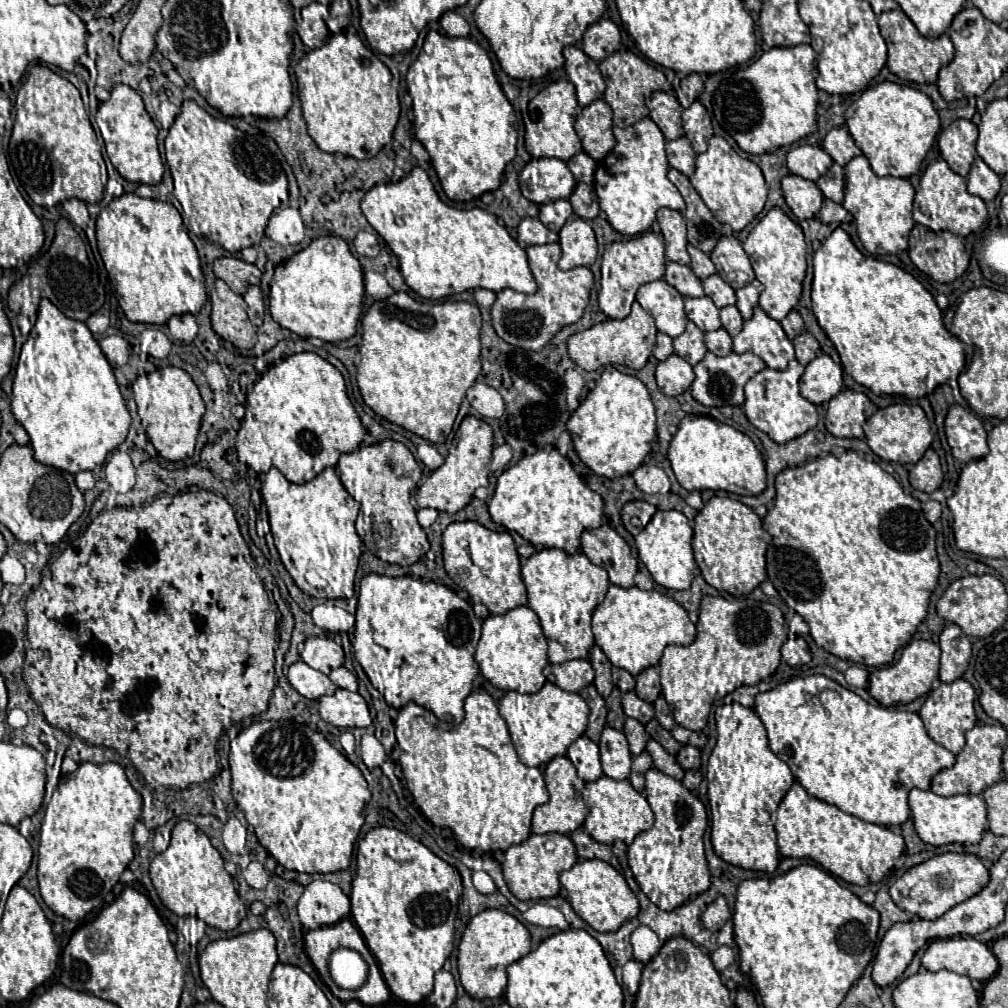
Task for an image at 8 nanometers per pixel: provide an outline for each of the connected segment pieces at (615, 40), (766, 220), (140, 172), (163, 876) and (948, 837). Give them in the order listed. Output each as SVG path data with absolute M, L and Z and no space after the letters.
M598 20L590 24L582 38L582 50L596 62L604 60L620 48L620 30L612 20Z
M772 208L742 242L742 248L752 260L756 280L764 286L760 294L760 308L774 320L782 320L800 300L802 282L806 276L806 242L802 228L780 208Z
M126 84L114 86L110 90L110 98L98 106L96 124L100 126L102 138L106 142L110 162L126 180L140 184L158 184L162 180L164 164L158 152L158 128L154 126L136 90L128 88Z
M182 820L174 826L168 850L156 854L156 858L150 862L150 878L162 904L166 904L166 908L178 916L198 916L208 926L226 932L234 930L246 916L246 908L236 894L232 876L224 870L220 852L210 844L208 836L188 820Z
M910 790L910 810L912 810L912 820L918 836L932 846L944 846L944 844L978 844L982 840L982 834L988 828L986 820L986 804L982 796L966 794L966 796L938 796L930 790Z

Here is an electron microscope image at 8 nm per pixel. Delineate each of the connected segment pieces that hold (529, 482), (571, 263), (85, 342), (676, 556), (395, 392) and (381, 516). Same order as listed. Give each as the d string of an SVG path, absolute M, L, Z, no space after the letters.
M556 448L536 450L524 456L498 476L496 492L488 504L490 516L506 530L516 530L534 546L560 548L568 554L580 550L580 534L584 528L602 524L604 500L592 492Z
M570 218L560 230L562 258L558 262L560 270L570 270L576 266L592 266L598 250L596 238L590 224L582 218Z
M50 300L40 302L36 324L22 346L14 376L11 411L30 436L34 458L40 464L48 464L72 474L102 466L106 456L126 440L130 426L130 414L116 384L114 370L102 354L92 332L84 322L64 316Z
M658 510L656 516L652 516L652 520L646 524L646 528L634 540L636 540L638 556L644 562L644 566L648 568L648 572L652 574L656 584L660 584L664 588L672 588L672 590L690 588L696 562L694 562L694 554L692 554L692 546L690 546L692 528L688 524L688 518L682 512Z
M406 292L374 302L362 318L364 336L360 342L362 360L358 364L358 388L364 402L382 418L422 436L432 444L442 444L450 434L466 390L476 382L480 362L480 310L472 302L432 302L416 300Z
M384 440L372 446L360 446L340 456L336 470L344 488L360 502L356 530L374 556L390 564L410 566L430 550L426 532L420 528L416 508L410 502L412 492L422 480L422 470L402 442Z

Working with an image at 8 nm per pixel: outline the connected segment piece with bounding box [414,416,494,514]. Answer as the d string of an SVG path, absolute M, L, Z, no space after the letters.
M466 416L454 436L452 448L444 464L436 472L432 472L428 478L424 478L424 482L418 486L414 496L418 508L434 508L440 512L450 512L450 514L462 510L474 498L476 488L488 486L492 448L494 448L492 428L476 416Z

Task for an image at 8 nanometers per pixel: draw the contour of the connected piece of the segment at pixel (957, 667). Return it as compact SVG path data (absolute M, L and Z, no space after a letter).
M948 624L944 632L940 634L940 648L942 648L942 660L940 660L940 680L942 682L954 682L962 678L962 674L968 668L972 644L968 636L960 630L956 624Z

